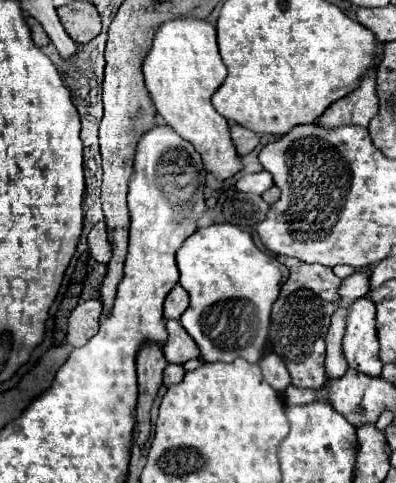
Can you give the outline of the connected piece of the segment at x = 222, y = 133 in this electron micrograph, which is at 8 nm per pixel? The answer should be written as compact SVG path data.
M181 16L159 24L143 60L143 76L163 122L199 150L207 172L223 180L241 170L239 154L229 136L229 124L211 106L213 92L227 76L227 68L217 50L217 32L211 22L195 16Z

